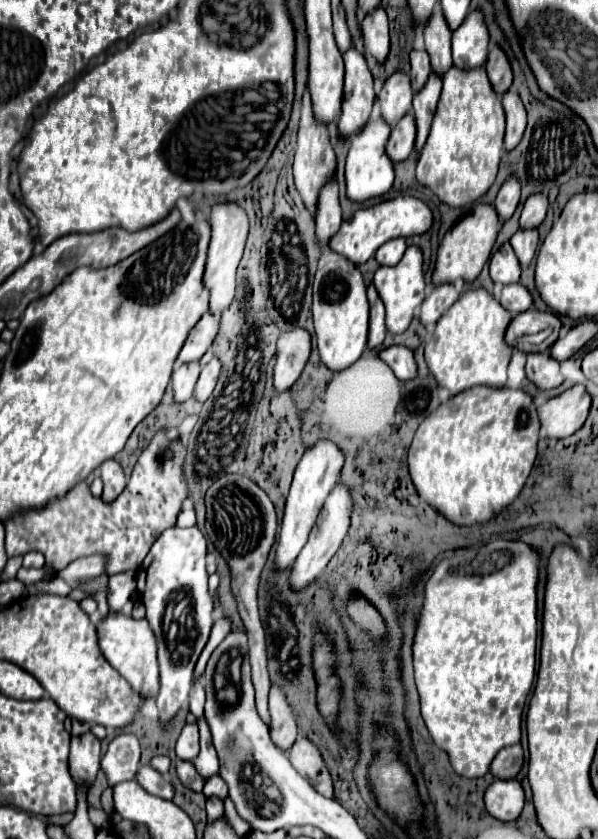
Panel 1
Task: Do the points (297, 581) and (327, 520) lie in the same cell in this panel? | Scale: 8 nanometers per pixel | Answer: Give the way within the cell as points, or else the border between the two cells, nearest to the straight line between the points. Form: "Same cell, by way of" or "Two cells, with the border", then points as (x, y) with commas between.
Same cell, by way of (310, 572)

